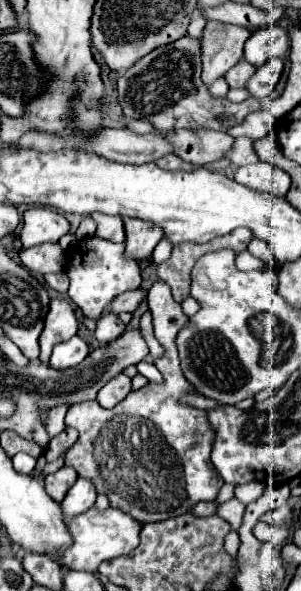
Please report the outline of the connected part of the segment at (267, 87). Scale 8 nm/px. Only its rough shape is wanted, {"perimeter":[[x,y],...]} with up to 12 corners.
{"perimeter":[[273,57],[245,83],[251,97],[265,99],[279,83],[283,59]]}

